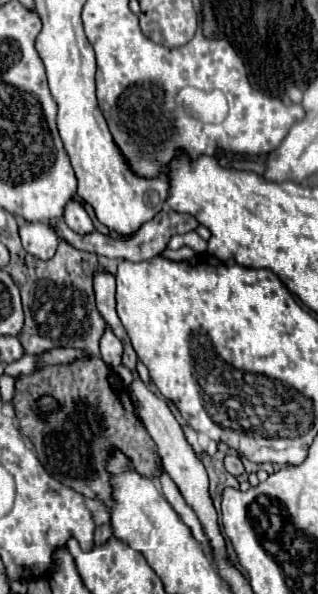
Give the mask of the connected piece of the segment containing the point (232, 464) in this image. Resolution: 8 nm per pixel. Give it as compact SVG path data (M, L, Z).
M230 452L230 454L226 454L226 458L224 458L224 466L226 466L226 470L228 470L230 474L234 474L234 476L240 476L240 474L244 474L244 466L242 466L242 462L240 462L240 456L238 456L236 452Z

